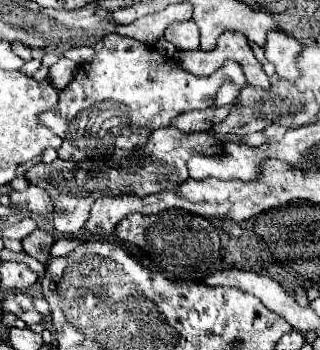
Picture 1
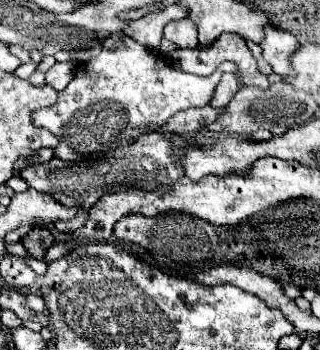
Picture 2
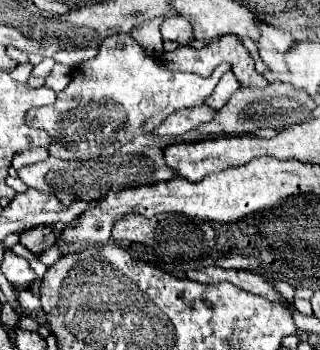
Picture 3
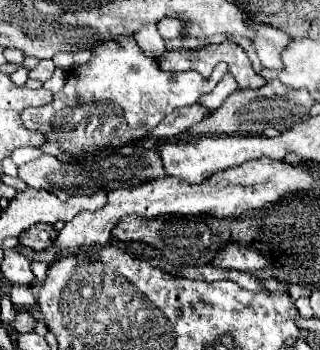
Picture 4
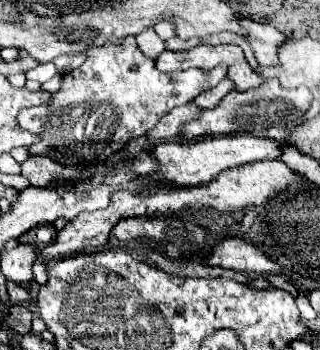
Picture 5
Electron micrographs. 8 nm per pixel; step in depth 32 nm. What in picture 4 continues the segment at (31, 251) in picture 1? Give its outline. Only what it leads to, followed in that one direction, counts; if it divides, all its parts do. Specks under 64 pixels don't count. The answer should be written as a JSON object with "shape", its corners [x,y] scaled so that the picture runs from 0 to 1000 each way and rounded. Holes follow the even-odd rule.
{"shape":[[[113,640],[100,657],[88,657],[88,663],[69,663],[63,674],[56,674],[56,686],[63,686],[63,697],[69,703],[88,703],[88,709],[100,709],[100,714],[144,714],[150,703],[163,703],[163,691],[175,686],[175,657],[169,657],[169,646],[156,646],[156,640]],[[125,663],[144,663],[150,669],[150,686],[125,686]]]}

